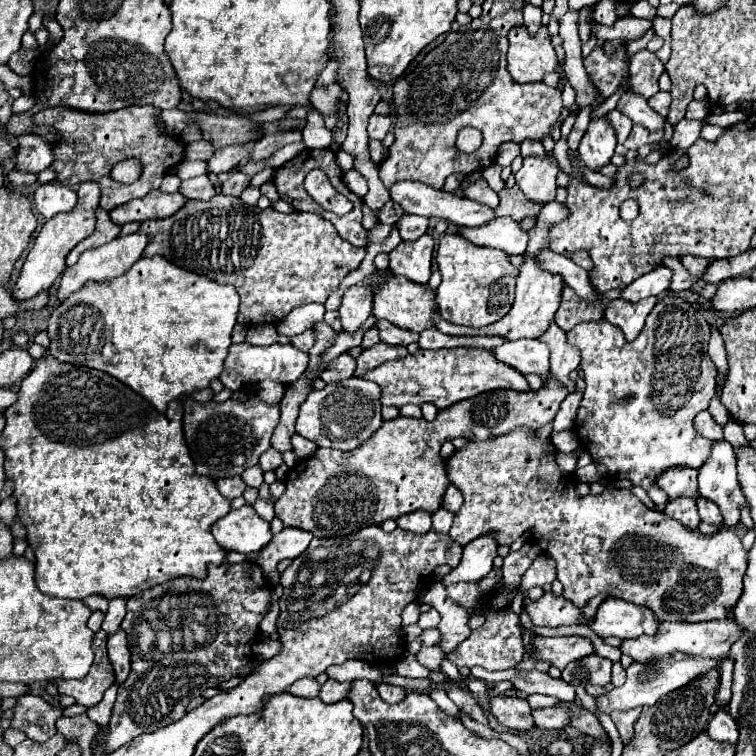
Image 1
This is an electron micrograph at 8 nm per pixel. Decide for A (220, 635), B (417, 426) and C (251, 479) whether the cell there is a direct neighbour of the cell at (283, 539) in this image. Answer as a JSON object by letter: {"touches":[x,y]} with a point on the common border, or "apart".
{"A":{"touches":[262,572]},"B":{"touches":[301,529]},"C":"apart"}

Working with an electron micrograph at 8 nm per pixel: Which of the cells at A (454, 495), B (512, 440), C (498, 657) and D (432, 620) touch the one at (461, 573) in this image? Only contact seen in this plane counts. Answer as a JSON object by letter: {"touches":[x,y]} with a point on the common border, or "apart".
{"A":"apart","B":{"touches":[484,536]},"C":{"touches":[463,581]},"D":"apart"}

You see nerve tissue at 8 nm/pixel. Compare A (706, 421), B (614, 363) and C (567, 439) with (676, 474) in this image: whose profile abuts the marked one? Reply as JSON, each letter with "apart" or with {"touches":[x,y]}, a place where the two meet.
{"A":"apart","B":{"touches":[667,469]},"C":"apart"}

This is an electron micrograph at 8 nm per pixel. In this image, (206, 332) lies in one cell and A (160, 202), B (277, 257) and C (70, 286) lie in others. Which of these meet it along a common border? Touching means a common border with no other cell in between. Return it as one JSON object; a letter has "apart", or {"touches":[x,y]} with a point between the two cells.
{"A":"apart","B":{"touches":[202,275]},"C":{"touches":[103,279]}}

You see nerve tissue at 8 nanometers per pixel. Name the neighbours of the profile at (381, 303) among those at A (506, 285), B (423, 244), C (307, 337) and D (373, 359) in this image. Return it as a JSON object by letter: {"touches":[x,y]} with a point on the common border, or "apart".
{"A":{"touches":[435,301]},"B":{"touches":[409,279]},"C":"apart","D":"apart"}

